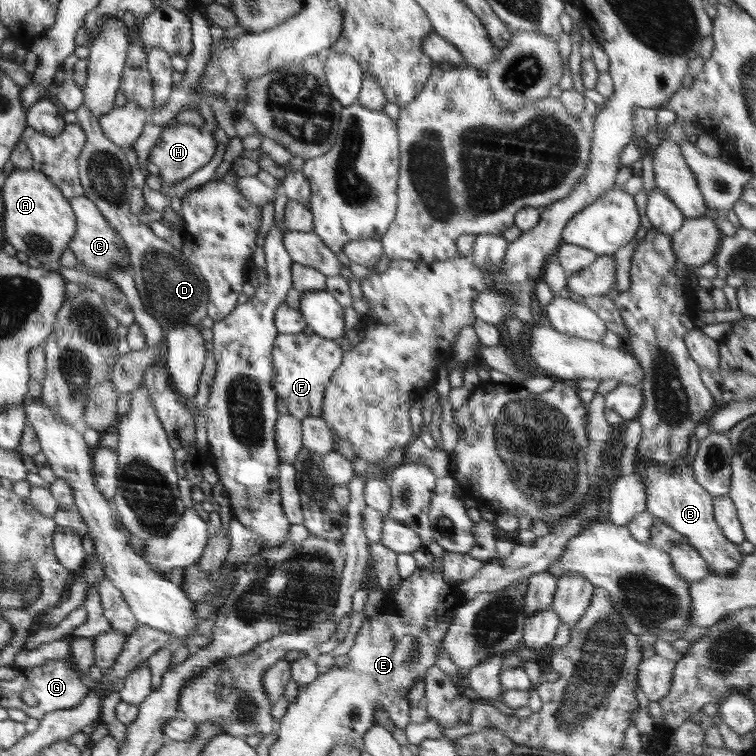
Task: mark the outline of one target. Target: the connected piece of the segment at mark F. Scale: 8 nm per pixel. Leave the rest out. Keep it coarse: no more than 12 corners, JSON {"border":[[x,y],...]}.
{"border":[[279,334],[272,387],[289,415],[321,417],[339,342]]}

